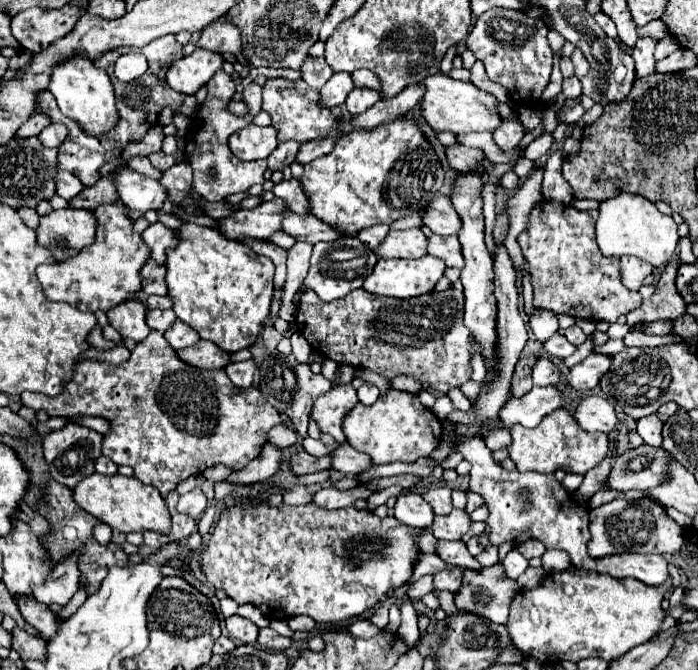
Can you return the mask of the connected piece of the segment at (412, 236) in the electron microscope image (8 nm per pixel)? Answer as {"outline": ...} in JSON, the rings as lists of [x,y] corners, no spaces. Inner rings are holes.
{"outline":[[[421,227],[403,229],[403,231],[389,231],[387,239],[375,251],[379,257],[425,257],[427,255],[427,237]]]}

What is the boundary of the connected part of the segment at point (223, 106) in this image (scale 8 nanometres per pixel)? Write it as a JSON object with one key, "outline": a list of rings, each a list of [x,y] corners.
{"outline":[[[220,69],[207,83],[207,101],[201,105],[201,113],[195,113],[187,139],[185,139],[185,157],[191,163],[195,177],[193,177],[193,187],[201,197],[207,201],[223,201],[231,193],[247,191],[255,183],[263,183],[265,177],[263,173],[268,169],[267,160],[241,161],[235,157],[229,149],[229,137],[233,131],[239,131],[247,125],[253,123],[253,117],[261,111],[263,87],[255,81],[251,81],[243,90],[242,100],[249,103],[249,113],[245,117],[235,117],[233,113],[227,111],[227,103],[233,99],[237,87],[233,79],[224,69]]]}

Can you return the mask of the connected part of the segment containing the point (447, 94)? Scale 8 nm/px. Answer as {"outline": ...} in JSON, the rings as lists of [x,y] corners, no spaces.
{"outline":[[[441,73],[427,77],[423,83],[427,87],[423,95],[423,117],[435,131],[451,131],[455,135],[471,131],[495,131],[503,123],[503,117],[497,111],[497,97],[475,87],[473,83],[455,81]]]}

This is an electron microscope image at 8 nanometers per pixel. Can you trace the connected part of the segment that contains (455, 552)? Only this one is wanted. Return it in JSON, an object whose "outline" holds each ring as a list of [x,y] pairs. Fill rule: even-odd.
{"outline":[[[439,541],[437,555],[441,559],[445,559],[449,565],[459,565],[459,567],[467,567],[467,569],[476,571],[483,568],[480,563],[475,561],[475,557],[471,557],[467,543],[463,543],[463,541]]]}

